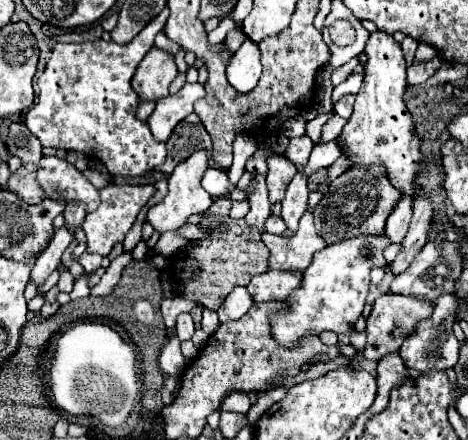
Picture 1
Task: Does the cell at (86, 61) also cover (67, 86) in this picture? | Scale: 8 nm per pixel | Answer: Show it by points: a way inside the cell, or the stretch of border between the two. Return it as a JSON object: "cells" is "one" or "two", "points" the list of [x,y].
{"cells":"one","points":[[72,68]]}

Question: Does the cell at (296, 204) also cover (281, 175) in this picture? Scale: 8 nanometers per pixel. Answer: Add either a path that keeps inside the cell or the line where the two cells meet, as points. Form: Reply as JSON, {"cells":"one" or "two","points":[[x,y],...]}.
{"cells":"two","points":[[281,203],[284,201],[285,193],[288,189],[288,186],[290,185],[290,182],[294,179],[294,176],[298,172]]}

